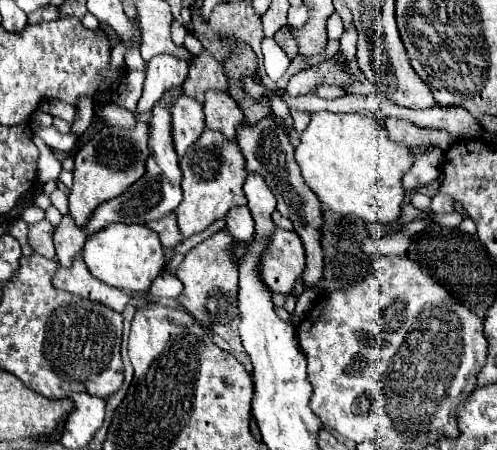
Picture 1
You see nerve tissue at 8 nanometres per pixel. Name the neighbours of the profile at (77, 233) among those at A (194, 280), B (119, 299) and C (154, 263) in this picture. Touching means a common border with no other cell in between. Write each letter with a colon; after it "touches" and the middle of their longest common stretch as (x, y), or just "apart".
A: apart
B: touches (71, 264)
C: touches (84, 245)

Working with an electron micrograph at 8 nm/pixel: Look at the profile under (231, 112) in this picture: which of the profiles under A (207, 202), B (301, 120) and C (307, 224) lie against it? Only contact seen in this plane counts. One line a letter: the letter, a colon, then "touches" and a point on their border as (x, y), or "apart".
A: touches (221, 133)
B: apart
C: touches (238, 130)

